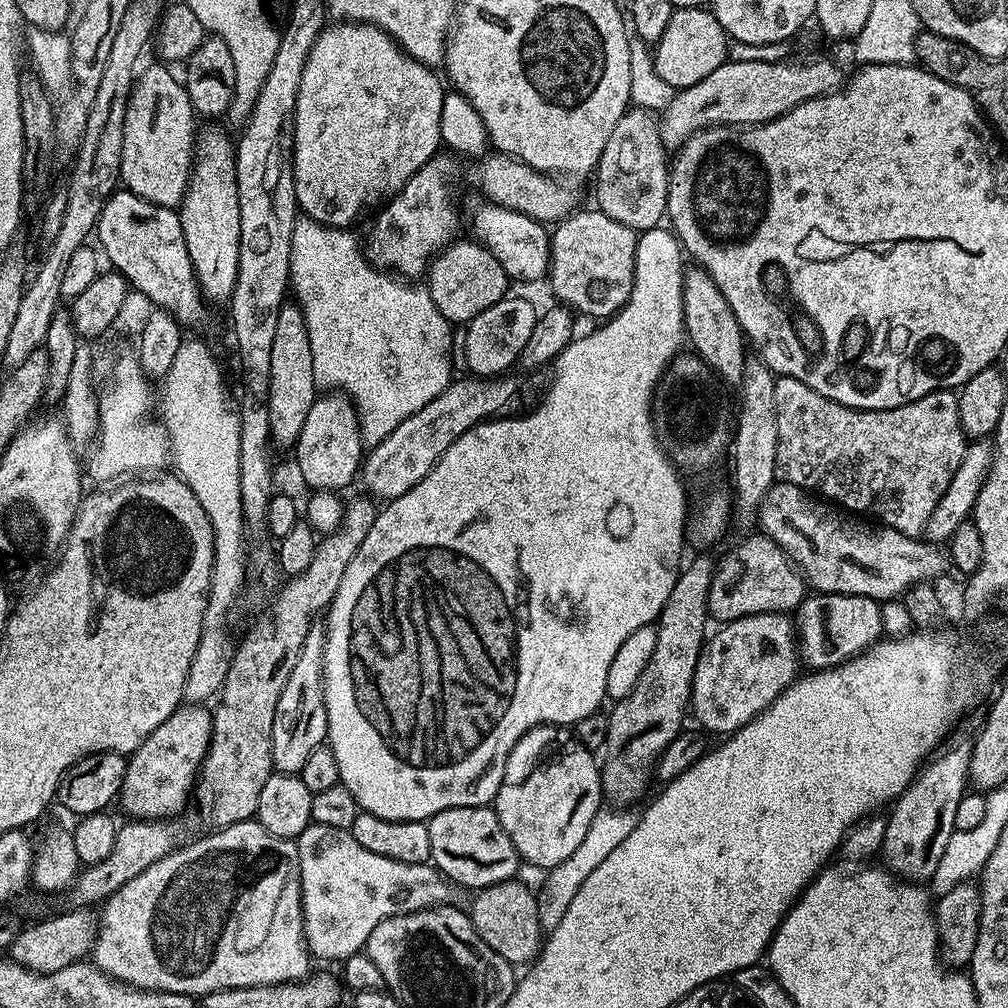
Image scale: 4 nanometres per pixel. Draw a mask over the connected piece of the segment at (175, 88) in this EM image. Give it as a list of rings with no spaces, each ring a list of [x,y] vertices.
[[[164,68],[143,69],[128,99],[128,117],[122,130],[123,187],[146,202],[178,206],[184,200],[186,181],[194,159],[194,113],[192,103],[178,82]]]

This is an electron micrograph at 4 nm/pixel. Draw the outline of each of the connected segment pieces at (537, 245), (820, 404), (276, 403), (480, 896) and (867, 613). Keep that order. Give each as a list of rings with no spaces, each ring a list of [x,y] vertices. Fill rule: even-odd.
[[[483,202],[472,212],[472,232],[479,243],[502,262],[502,270],[506,270],[509,281],[541,280],[548,274],[550,262],[550,232],[541,221],[530,218],[521,212],[503,208],[501,204]]]
[[[777,376],[774,386],[774,410],[778,414],[778,458],[776,467],[779,475],[787,483],[803,488],[812,494],[819,494],[823,499],[847,510],[852,514],[868,514],[873,512],[877,521],[883,522],[889,528],[898,530],[907,536],[919,537],[925,531],[934,514],[934,510],[940,505],[942,494],[946,494],[946,486],[950,486],[950,478],[954,478],[954,470],[958,470],[958,462],[962,462],[962,454],[966,447],[966,437],[960,419],[958,418],[957,393],[952,390],[941,390],[931,392],[922,398],[918,398],[909,404],[903,404],[897,408],[887,408],[886,410],[865,410],[864,408],[851,408],[845,404],[834,402],[818,390],[806,386],[806,382],[798,382],[798,378],[789,376]]]
[[[285,302],[278,310],[278,327],[270,350],[270,434],[273,445],[291,449],[306,426],[306,414],[314,406],[318,389],[314,382],[314,354],[310,354],[310,334],[300,305]]]
[[[513,878],[506,882],[498,882],[489,888],[481,888],[473,896],[476,897],[472,900],[470,915],[474,930],[478,930],[478,938],[482,938],[482,942],[486,942],[486,946],[490,946],[490,950],[494,950],[494,954],[498,954],[508,964],[513,966],[519,966],[519,964],[531,965],[539,957],[542,947],[542,929],[538,922],[536,892],[533,889],[528,889],[520,881],[520,878]]]
[[[808,594],[794,613],[798,633],[798,656],[812,670],[845,664],[868,651],[884,636],[881,601],[850,594]]]

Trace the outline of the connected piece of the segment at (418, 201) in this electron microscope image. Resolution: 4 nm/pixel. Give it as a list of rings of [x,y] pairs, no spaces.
[[[448,154],[433,156],[426,166],[422,166],[422,170],[418,170],[418,174],[414,174],[414,178],[406,182],[406,186],[402,186],[398,195],[391,197],[375,213],[376,221],[362,247],[368,261],[377,268],[391,270],[404,278],[423,277],[432,263],[432,257],[461,235],[460,216],[452,205],[452,192],[448,189],[448,179],[456,164],[451,155],[444,155]]]

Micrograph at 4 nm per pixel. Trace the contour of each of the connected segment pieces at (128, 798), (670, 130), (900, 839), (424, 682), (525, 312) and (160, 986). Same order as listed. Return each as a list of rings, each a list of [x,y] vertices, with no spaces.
[[[181,706],[177,708],[154,734],[150,734],[138,746],[136,751],[127,757],[128,769],[126,778],[120,787],[118,804],[124,807],[125,817],[133,820],[166,820],[179,817],[184,807],[189,807],[190,797],[193,795],[200,767],[208,757],[208,747],[212,741],[212,712],[204,706]]]
[[[816,52],[810,53],[809,56],[800,56],[797,58],[797,60],[794,60],[794,58],[787,58],[780,61],[772,62],[736,61],[729,58],[725,60],[722,66],[718,66],[718,70],[714,70],[710,75],[708,75],[708,77],[702,78],[702,82],[694,82],[694,86],[690,86],[689,88],[682,88],[677,91],[676,97],[674,97],[673,101],[670,102],[668,108],[666,108],[662,112],[662,115],[659,117],[660,137],[662,138],[665,149],[675,150],[679,148],[680,145],[683,144],[689,136],[693,136],[695,132],[700,132],[704,128],[715,128],[717,124],[726,124],[729,126],[751,126],[753,124],[765,124],[766,122],[770,122],[774,118],[778,118],[782,114],[786,114],[790,110],[794,110],[794,106],[798,106],[799,104],[801,104],[802,102],[806,102],[810,98],[818,98],[819,96],[825,96],[826,94],[830,94],[831,92],[839,92],[842,85],[845,83],[845,80],[846,72],[843,72],[843,70],[840,69],[839,66],[836,65],[830,57],[819,56],[819,54]]]
[[[955,740],[943,750],[937,751],[913,775],[907,788],[901,792],[887,813],[888,825],[882,849],[882,857],[884,856],[885,860],[883,863],[887,871],[909,882],[931,881],[938,862],[942,859],[943,850],[952,832],[956,831],[954,813],[958,811],[958,802],[962,802],[970,788],[968,771],[973,741]]]
[[[657,226],[639,233],[634,254],[634,282],[628,300],[615,316],[605,319],[601,323],[604,324],[601,328],[596,328],[593,332],[586,333],[585,336],[577,335],[569,340],[567,346],[556,355],[554,361],[556,377],[553,378],[552,385],[549,386],[548,393],[544,396],[544,401],[533,412],[528,412],[525,416],[512,416],[509,420],[489,418],[476,424],[470,430],[466,430],[466,434],[462,434],[462,438],[458,438],[446,450],[446,454],[442,454],[442,458],[438,458],[438,462],[426,474],[426,478],[422,478],[422,482],[418,482],[418,486],[406,490],[406,494],[402,494],[398,498],[387,501],[377,511],[374,526],[370,526],[370,534],[366,534],[362,546],[358,546],[358,554],[354,554],[354,558],[350,558],[350,566],[346,566],[346,574],[342,574],[342,582],[338,582],[338,590],[326,609],[326,617],[328,616],[328,620],[326,619],[326,646],[324,647],[324,705],[328,715],[326,743],[334,750],[334,758],[338,758],[340,783],[346,786],[346,790],[350,790],[350,794],[354,794],[361,810],[387,820],[427,822],[432,819],[434,814],[438,814],[442,810],[491,805],[496,799],[498,790],[504,784],[503,770],[506,769],[506,760],[510,757],[514,744],[532,727],[563,726],[562,724],[575,726],[582,718],[601,711],[600,703],[605,703],[606,700],[606,674],[610,670],[610,661],[614,659],[618,646],[622,646],[622,642],[626,642],[626,637],[634,634],[634,630],[638,630],[638,626],[655,625],[659,620],[660,611],[666,606],[666,598],[670,598],[670,590],[674,590],[674,582],[682,568],[680,547],[686,544],[684,484],[680,481],[681,473],[676,465],[668,459],[668,454],[660,443],[660,437],[656,435],[656,425],[652,419],[652,398],[656,386],[664,377],[664,371],[671,364],[672,359],[681,351],[680,343],[683,345],[686,340],[684,303],[682,302],[686,263],[684,264],[683,259],[685,260],[685,257],[682,255],[680,241],[677,240],[675,232],[667,227]]]
[[[515,294],[500,300],[494,306],[482,310],[474,319],[469,320],[464,332],[464,360],[473,377],[491,378],[507,373],[511,364],[515,365],[534,331],[538,308],[528,300]]]
[[[255,818],[209,831],[204,835],[208,836],[202,837],[201,840],[189,839],[175,852],[166,854],[166,858],[158,858],[154,866],[142,870],[138,878],[130,878],[126,886],[119,888],[109,900],[103,902],[98,912],[96,930],[96,967],[102,969],[107,976],[112,976],[124,984],[132,984],[135,988],[145,988],[151,992],[185,992],[193,998],[203,998],[207,992],[226,990],[234,986],[266,986],[303,980],[310,972],[310,953],[304,940],[304,915],[300,905],[300,859],[296,840],[278,838],[278,834],[270,834],[270,830],[263,828]]]

